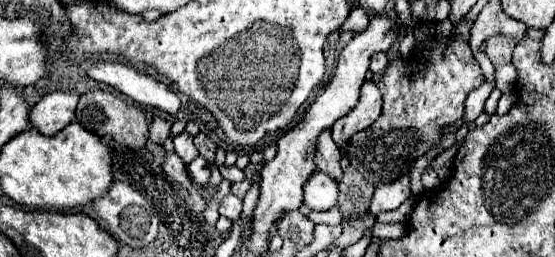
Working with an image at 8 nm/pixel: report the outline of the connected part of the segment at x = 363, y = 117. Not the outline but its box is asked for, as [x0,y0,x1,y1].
[332,81,382,155]

